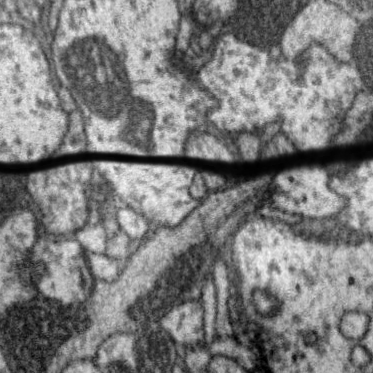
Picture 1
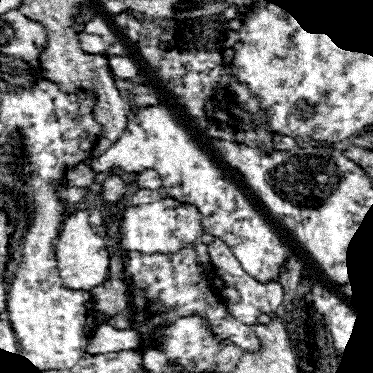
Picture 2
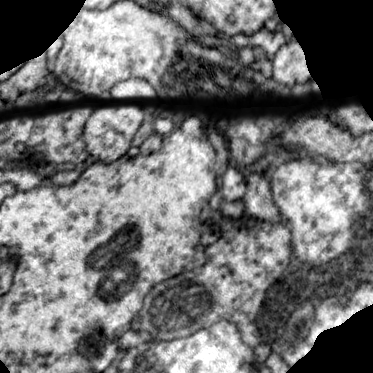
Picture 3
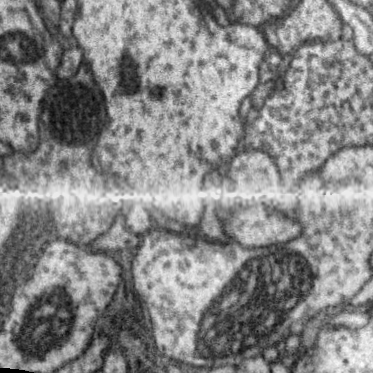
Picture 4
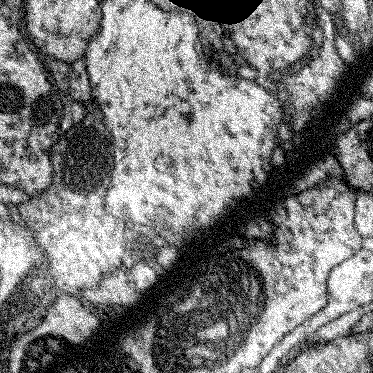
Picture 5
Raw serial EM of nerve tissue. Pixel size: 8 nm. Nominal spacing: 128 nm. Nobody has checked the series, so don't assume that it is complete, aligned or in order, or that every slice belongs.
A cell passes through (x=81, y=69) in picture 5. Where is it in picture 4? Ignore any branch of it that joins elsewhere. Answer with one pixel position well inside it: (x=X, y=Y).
(x=69, y=6)

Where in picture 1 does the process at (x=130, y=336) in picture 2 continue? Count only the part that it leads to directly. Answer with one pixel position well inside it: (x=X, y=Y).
(x=253, y=89)

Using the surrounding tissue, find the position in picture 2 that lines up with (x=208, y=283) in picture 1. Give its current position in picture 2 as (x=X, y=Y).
(x=56, y=149)

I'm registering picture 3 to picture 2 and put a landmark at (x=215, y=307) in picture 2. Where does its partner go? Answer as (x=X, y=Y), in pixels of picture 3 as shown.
(x=14, y=147)

